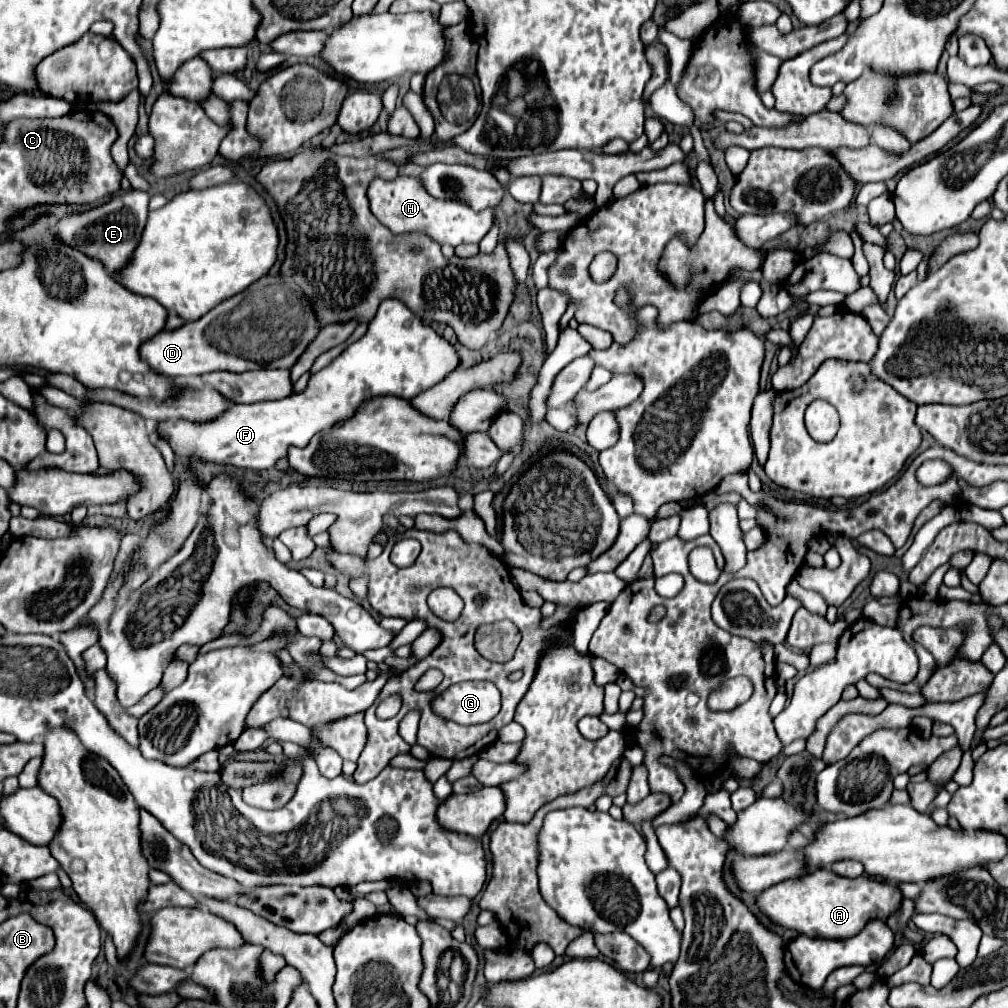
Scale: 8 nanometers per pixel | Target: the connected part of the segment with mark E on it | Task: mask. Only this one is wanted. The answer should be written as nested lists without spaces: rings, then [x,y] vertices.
[[[130,190],[126,194],[114,196],[108,204],[100,208],[92,208],[80,214],[70,214],[56,224],[52,224],[52,232],[56,240],[62,244],[68,244],[70,248],[76,248],[78,252],[84,252],[88,258],[98,258],[104,268],[118,278],[120,270],[128,266],[128,260],[132,260],[132,250],[136,250],[136,244],[140,244],[140,236],[144,232],[146,216],[148,216],[148,200],[150,194],[142,190]]]

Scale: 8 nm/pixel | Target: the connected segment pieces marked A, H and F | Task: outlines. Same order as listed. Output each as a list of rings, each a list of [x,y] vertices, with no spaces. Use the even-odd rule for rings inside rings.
[[[814,870],[760,892],[758,906],[772,922],[784,928],[792,928],[806,936],[844,940],[860,932],[868,920],[888,920],[900,910],[902,900],[904,896],[894,884],[872,880],[868,876],[846,878],[832,870]]]
[[[396,176],[396,180],[380,180],[380,178],[372,180],[368,188],[368,200],[372,214],[394,234],[420,230],[430,234],[436,242],[450,246],[458,246],[466,242],[478,244],[494,222],[490,210],[482,210],[476,214],[464,202],[432,198],[426,192],[426,188],[420,184],[420,178],[414,176]]]
[[[384,300],[368,332],[334,358],[332,364],[312,374],[304,392],[276,402],[232,404],[220,418],[204,424],[176,420],[162,422],[156,428],[168,436],[176,456],[198,456],[216,464],[266,470],[286,458],[288,448],[304,448],[314,434],[332,430],[334,424],[352,418],[364,400],[390,394],[412,400],[444,380],[458,364],[460,354],[444,336],[438,336],[432,326],[412,316],[412,310],[400,300]]]

